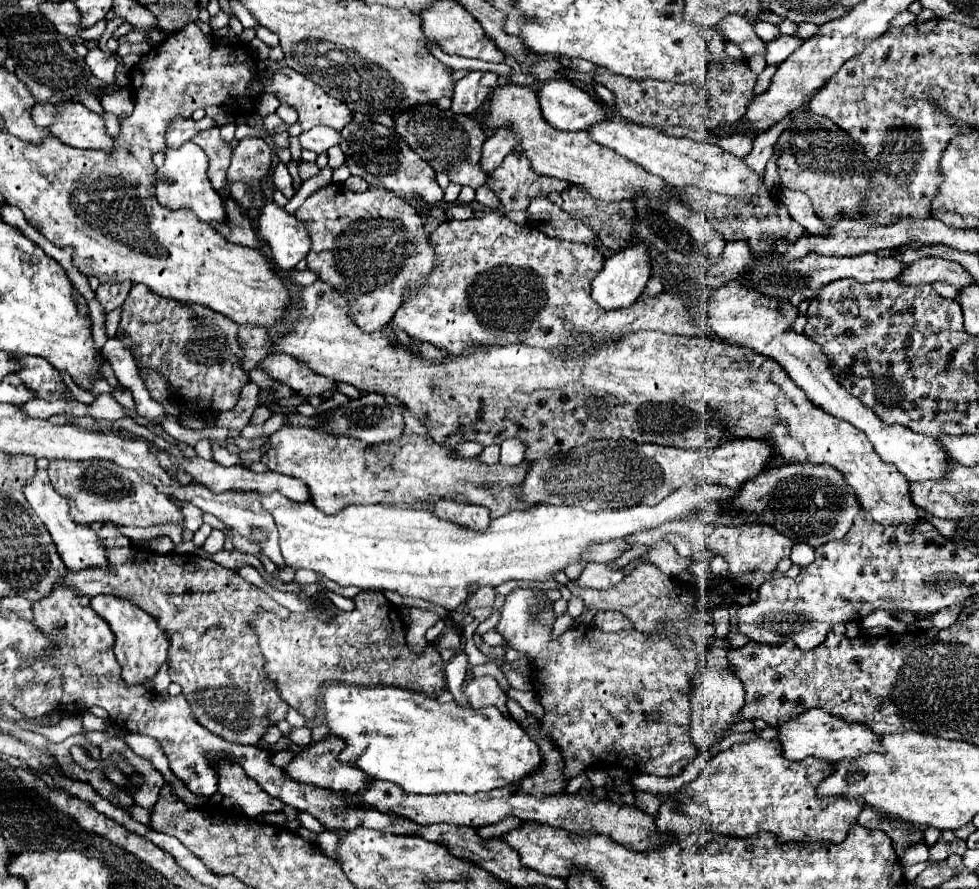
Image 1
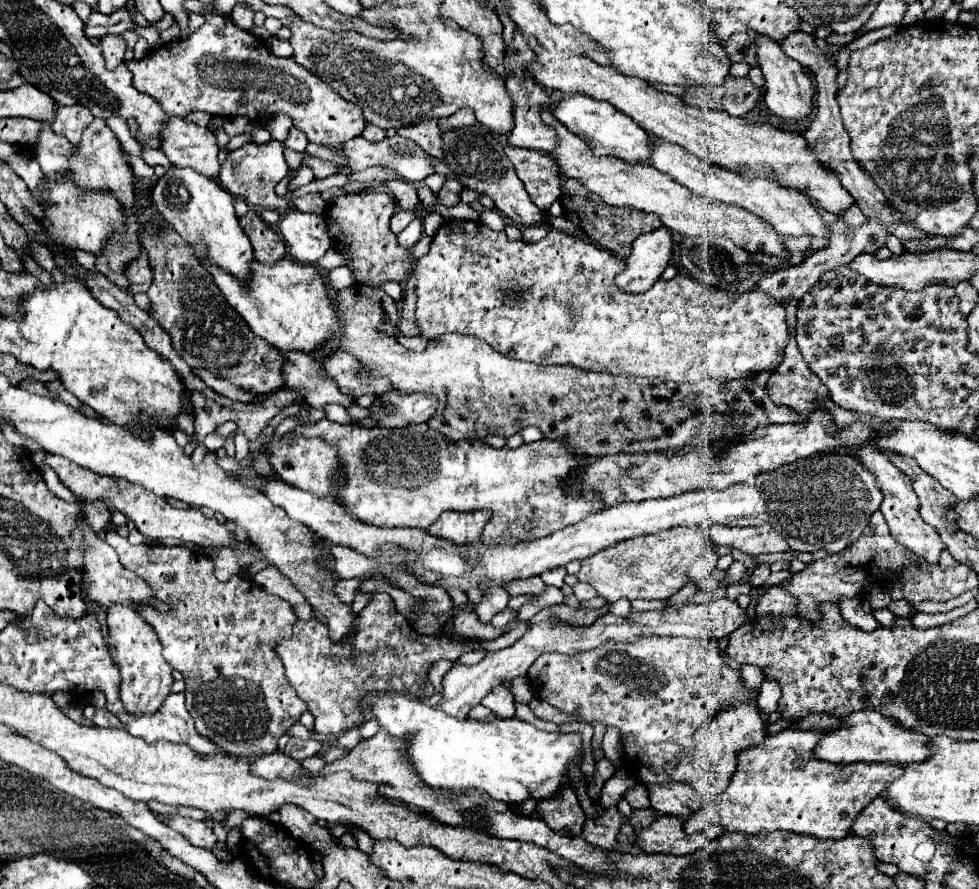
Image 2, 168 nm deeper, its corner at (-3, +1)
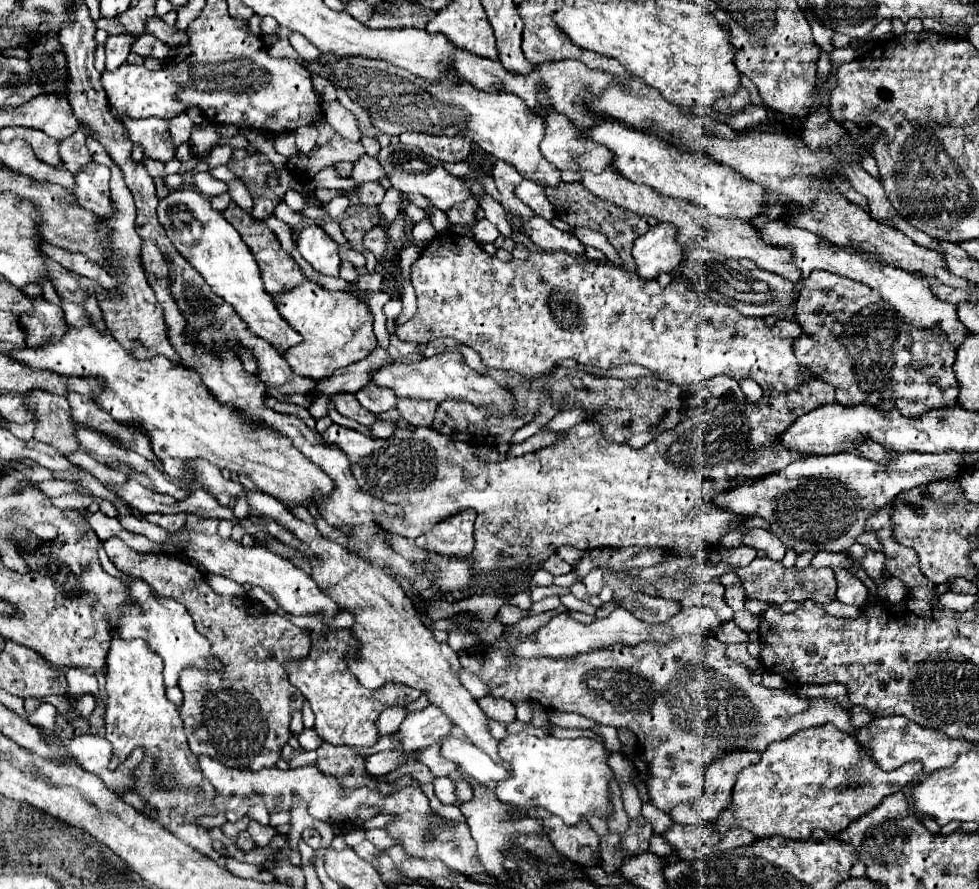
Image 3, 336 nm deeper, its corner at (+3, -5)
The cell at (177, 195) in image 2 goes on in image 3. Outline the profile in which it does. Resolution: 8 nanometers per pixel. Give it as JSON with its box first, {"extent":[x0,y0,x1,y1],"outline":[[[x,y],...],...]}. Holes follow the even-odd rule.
{"extent":[158,189,302,353],"outline":[[[176,189],[158,205],[158,219],[166,229],[166,235],[172,239],[178,253],[204,277],[210,289],[220,295],[234,311],[242,317],[248,329],[272,343],[280,353],[302,343],[302,335],[294,331],[286,319],[278,313],[272,295],[266,293],[260,277],[260,267],[254,261],[254,255],[238,235],[238,231],[222,217],[220,211],[210,207],[210,201],[202,197],[196,189]]]}

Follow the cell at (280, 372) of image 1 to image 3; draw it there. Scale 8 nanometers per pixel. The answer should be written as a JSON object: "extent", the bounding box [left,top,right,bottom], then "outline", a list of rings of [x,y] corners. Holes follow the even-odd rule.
{"extent":[372,351,514,413],"outline":[[[448,351],[444,355],[428,357],[414,365],[398,365],[392,363],[380,371],[372,373],[372,383],[378,387],[392,389],[398,397],[416,397],[416,399],[434,399],[442,403],[446,397],[454,397],[458,401],[470,401],[472,405],[482,405],[484,409],[498,409],[498,413],[510,413],[514,407],[514,397],[498,385],[492,377],[484,377],[472,371],[458,351]]]}

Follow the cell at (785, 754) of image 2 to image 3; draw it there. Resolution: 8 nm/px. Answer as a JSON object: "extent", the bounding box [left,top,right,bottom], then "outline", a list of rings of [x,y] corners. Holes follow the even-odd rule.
{"extent":[714,723,920,839],"outline":[[[826,723],[768,745],[760,763],[742,769],[734,787],[734,801],[714,821],[714,829],[726,833],[742,827],[760,839],[772,835],[808,839],[818,827],[836,835],[852,821],[876,809],[884,797],[912,783],[920,771],[920,761],[906,763],[894,771],[882,771],[870,749],[858,745],[856,737]]]}

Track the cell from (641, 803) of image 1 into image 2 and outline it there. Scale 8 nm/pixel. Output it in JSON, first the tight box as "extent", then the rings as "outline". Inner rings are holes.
{"extent":[630,807,658,829],"outline":[[[648,807],[648,809],[636,809],[636,811],[632,811],[630,825],[634,829],[642,829],[642,827],[648,827],[656,817],[658,817],[658,811],[654,811],[652,807]]]}

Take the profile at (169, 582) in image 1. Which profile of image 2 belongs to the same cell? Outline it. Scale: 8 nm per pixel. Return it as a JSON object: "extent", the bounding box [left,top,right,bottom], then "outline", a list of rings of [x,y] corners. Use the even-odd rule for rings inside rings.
{"extent":[106,531,306,757],"outline":[[[106,531],[106,543],[110,547],[116,549],[116,553],[120,555],[120,561],[124,567],[128,567],[130,571],[134,571],[136,575],[140,575],[154,591],[156,599],[160,599],[162,603],[168,605],[168,611],[158,611],[156,607],[146,607],[146,603],[138,603],[136,609],[140,611],[140,615],[144,615],[144,619],[148,619],[148,623],[156,629],[158,633],[158,639],[164,647],[164,659],[174,667],[178,669],[182,675],[184,675],[184,681],[186,681],[186,709],[188,713],[192,715],[192,719],[196,721],[196,731],[212,741],[216,741],[222,749],[226,749],[228,753],[232,755],[240,755],[240,757],[246,757],[246,755],[264,755],[264,753],[272,753],[276,751],[278,747],[278,739],[300,719],[300,715],[306,711],[306,703],[296,695],[296,691],[290,687],[290,683],[286,681],[284,677],[284,667],[280,663],[280,657],[276,657],[276,643],[284,637],[290,637],[292,635],[292,625],[296,623],[296,615],[294,615],[294,609],[290,607],[290,603],[286,603],[284,599],[280,597],[274,597],[270,593],[266,593],[262,587],[258,587],[252,579],[242,579],[238,575],[232,575],[226,583],[220,583],[214,575],[214,559],[208,557],[208,555],[202,555],[202,553],[192,553],[184,547],[164,547],[164,545],[130,545],[126,537],[122,537],[118,531]]]}

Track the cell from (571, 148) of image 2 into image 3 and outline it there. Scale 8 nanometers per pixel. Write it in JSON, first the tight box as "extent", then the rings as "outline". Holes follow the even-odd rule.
{"extent":[582,167,800,283],"outline":[[[612,167],[604,169],[604,173],[594,175],[588,171],[582,171],[582,185],[586,189],[590,189],[596,197],[606,199],[618,207],[630,209],[638,215],[650,215],[650,217],[658,217],[658,221],[670,221],[678,227],[678,241],[690,249],[690,247],[706,247],[710,251],[716,251],[728,259],[750,259],[754,261],[760,269],[776,273],[792,283],[798,283],[800,279],[800,269],[794,267],[794,257],[788,253],[788,249],[770,245],[768,241],[764,241],[760,237],[760,233],[748,223],[748,221],[738,221],[738,219],[720,219],[714,215],[708,215],[704,209],[700,209],[694,203],[682,201],[682,199],[674,199],[674,197],[664,197],[658,195],[654,189],[646,187],[646,185],[638,185],[628,181],[626,177],[622,177],[620,173],[614,173]]]}

